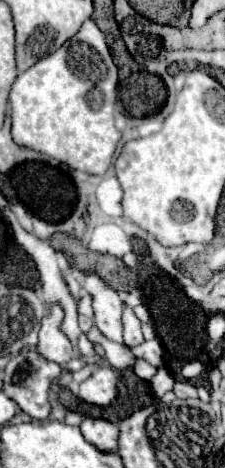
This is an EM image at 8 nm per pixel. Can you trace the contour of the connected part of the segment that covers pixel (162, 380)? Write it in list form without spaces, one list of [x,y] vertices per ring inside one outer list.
[[[159,367],[159,369],[157,369],[157,373],[153,375],[153,379],[151,379],[149,383],[151,383],[153,393],[155,393],[157,397],[163,397],[167,391],[171,391],[171,389],[173,389],[175,379],[171,377],[171,373],[169,373],[165,367]]]

